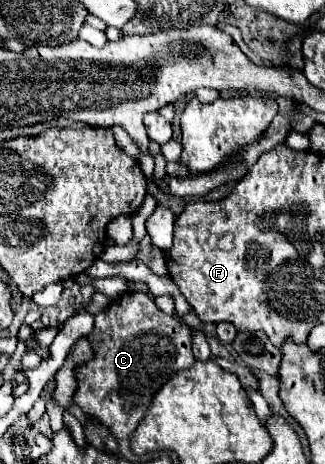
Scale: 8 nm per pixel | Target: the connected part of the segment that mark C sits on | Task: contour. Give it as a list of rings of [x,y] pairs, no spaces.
[[[134,291],[120,295],[116,301],[110,303],[106,311],[98,313],[94,319],[96,323],[92,341],[100,343],[100,349],[96,351],[96,357],[92,361],[78,367],[78,405],[84,415],[106,425],[116,439],[128,439],[134,433],[138,421],[144,417],[152,395],[170,379],[172,373],[194,365],[190,327],[174,315],[162,313],[148,293]]]

